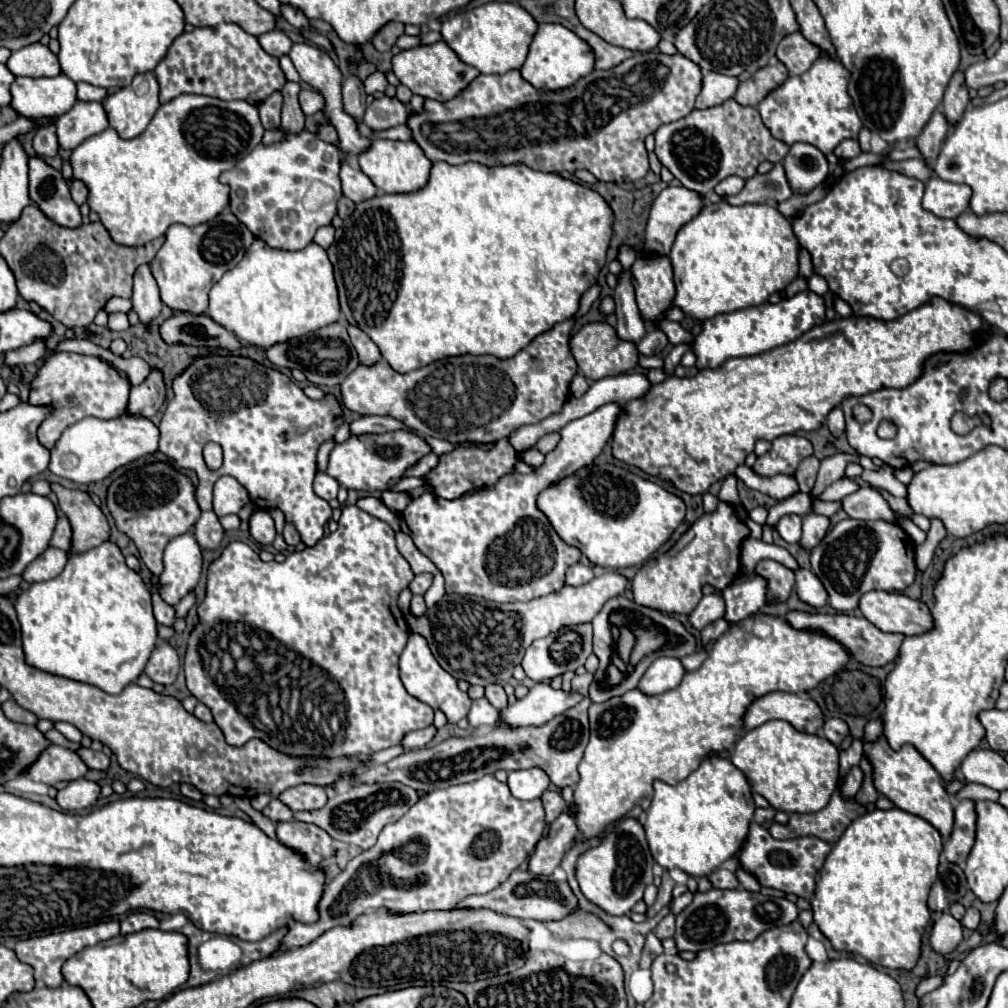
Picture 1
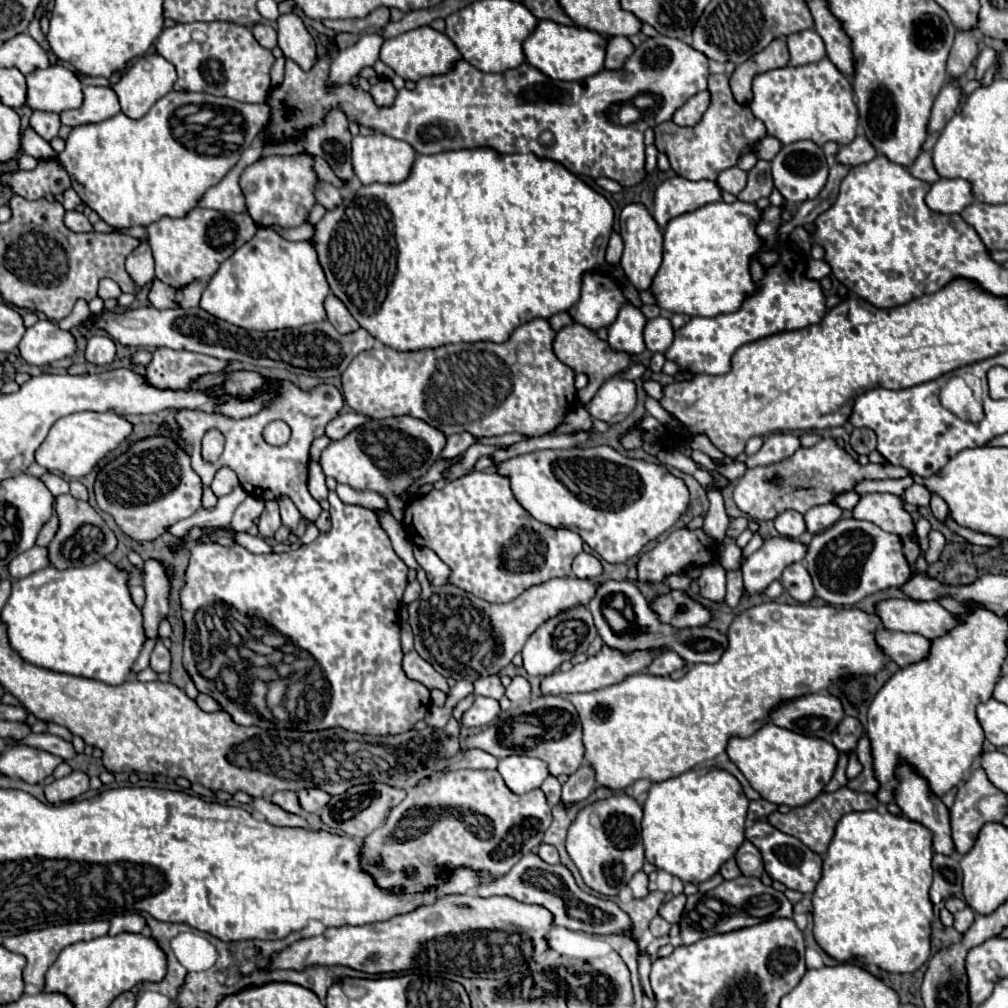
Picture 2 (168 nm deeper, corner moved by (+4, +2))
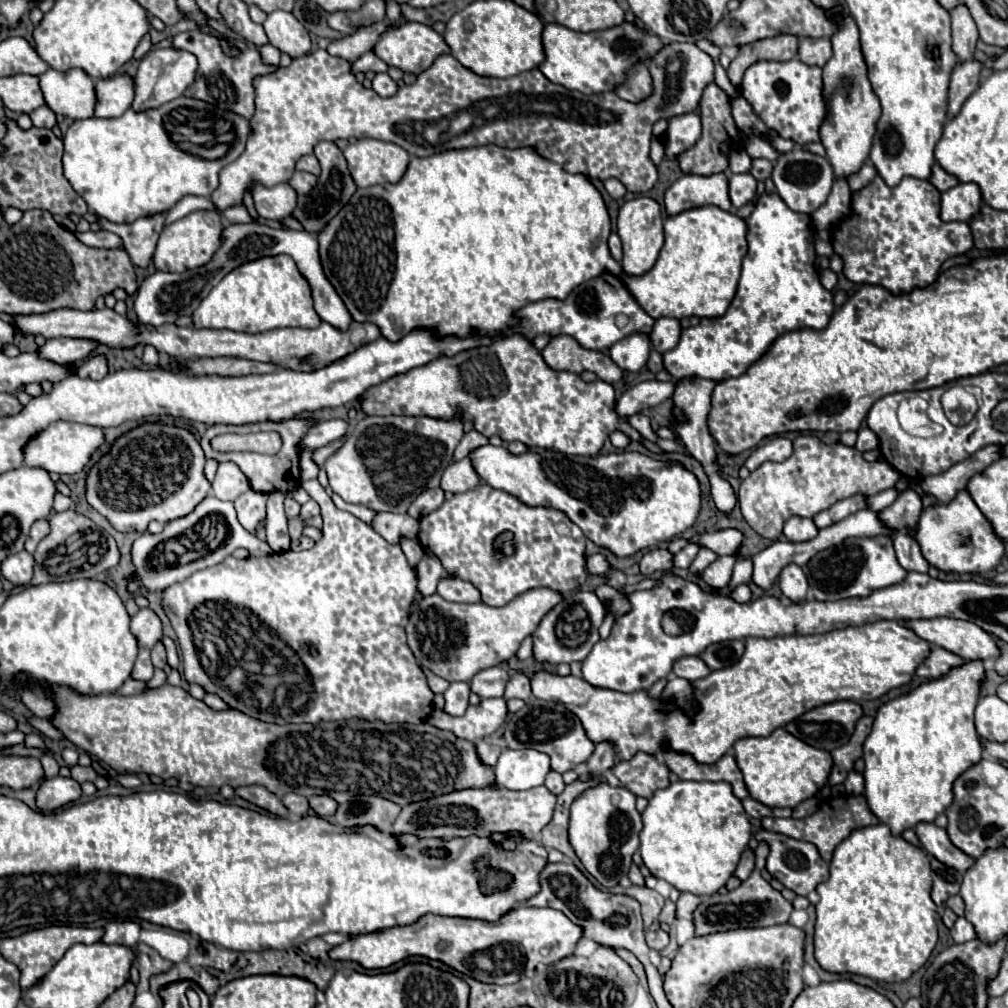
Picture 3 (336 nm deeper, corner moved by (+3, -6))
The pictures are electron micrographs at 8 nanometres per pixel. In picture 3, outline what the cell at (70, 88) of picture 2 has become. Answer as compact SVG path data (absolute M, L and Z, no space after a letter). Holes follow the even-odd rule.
M48 68L40 76L40 90L44 94L46 106L54 114L62 114L72 120L94 116L94 82L78 68L68 72Z

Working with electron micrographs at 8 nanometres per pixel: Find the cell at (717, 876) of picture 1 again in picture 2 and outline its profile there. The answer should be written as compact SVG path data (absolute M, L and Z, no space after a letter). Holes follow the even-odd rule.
M731 858L731 860L727 860L723 866L721 866L721 876L725 878L725 880L733 880L733 878L737 878L737 876L741 876L741 870L737 868L737 862L735 862L735 858Z

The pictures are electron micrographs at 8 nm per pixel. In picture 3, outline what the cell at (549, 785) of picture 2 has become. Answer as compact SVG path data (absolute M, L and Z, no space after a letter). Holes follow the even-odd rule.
M548 772L548 776L546 776L546 784L544 784L552 794L562 794L564 792L564 782L562 782L562 776L558 774L558 772Z

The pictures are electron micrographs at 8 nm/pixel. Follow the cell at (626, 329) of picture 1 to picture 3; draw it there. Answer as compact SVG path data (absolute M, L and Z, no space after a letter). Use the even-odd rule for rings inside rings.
M634 332L610 348L610 358L628 372L638 372L650 354L650 338L642 332Z

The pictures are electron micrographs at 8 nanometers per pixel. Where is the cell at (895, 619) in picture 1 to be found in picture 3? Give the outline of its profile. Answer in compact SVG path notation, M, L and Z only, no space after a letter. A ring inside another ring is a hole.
M934 618L934 620L904 620L904 626L910 628L916 636L926 640L932 646L942 646L944 650L958 654L964 660L988 660L998 656L996 642L986 634L980 626L968 620L958 620L958 618Z

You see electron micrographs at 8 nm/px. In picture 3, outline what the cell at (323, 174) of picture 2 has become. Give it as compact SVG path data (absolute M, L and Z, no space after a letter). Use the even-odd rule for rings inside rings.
M308 154L308 156L298 158L298 162L296 162L296 170L310 172L310 174L318 176L318 174L320 174L320 164L318 164L318 160L316 160L316 156L314 156L314 154Z

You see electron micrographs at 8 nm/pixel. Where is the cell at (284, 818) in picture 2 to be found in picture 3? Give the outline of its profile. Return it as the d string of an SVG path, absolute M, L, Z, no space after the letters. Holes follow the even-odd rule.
M246 786L246 788L236 788L236 796L264 808L266 812L278 816L278 818L290 818L286 806L280 802L280 798L276 798L272 792L268 792L262 786Z

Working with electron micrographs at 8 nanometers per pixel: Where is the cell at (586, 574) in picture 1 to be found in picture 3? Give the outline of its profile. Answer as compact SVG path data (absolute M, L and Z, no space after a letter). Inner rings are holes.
M602 554L590 556L590 558L586 560L586 568L588 568L588 572L590 572L592 576L600 576L600 574L606 574L606 572L610 570L610 566L608 566L608 562L604 560Z

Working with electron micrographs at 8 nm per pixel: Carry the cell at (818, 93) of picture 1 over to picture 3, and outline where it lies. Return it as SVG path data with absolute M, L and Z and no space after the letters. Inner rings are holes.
M796 58L788 62L756 62L746 70L740 92L752 104L760 120L782 138L788 138L798 146L820 142L820 126L826 118L820 68L806 66Z

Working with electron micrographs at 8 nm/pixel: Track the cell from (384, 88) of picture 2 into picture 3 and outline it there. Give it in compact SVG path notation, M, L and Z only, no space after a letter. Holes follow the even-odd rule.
M376 74L376 78L372 80L372 88L382 98L390 98L390 96L394 96L398 92L396 82L388 74Z

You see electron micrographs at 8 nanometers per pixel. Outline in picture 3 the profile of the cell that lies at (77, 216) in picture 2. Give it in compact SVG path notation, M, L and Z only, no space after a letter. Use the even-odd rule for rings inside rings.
M98 230L98 232L74 232L76 238L86 244L86 246L98 246L98 248L118 248L122 246L122 240L112 234L112 232L106 232L106 230Z

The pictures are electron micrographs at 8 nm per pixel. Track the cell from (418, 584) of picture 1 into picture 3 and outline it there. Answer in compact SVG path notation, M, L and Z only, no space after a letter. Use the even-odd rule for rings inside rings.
M442 576L438 582L438 594L450 602L480 602L478 590L460 578Z

